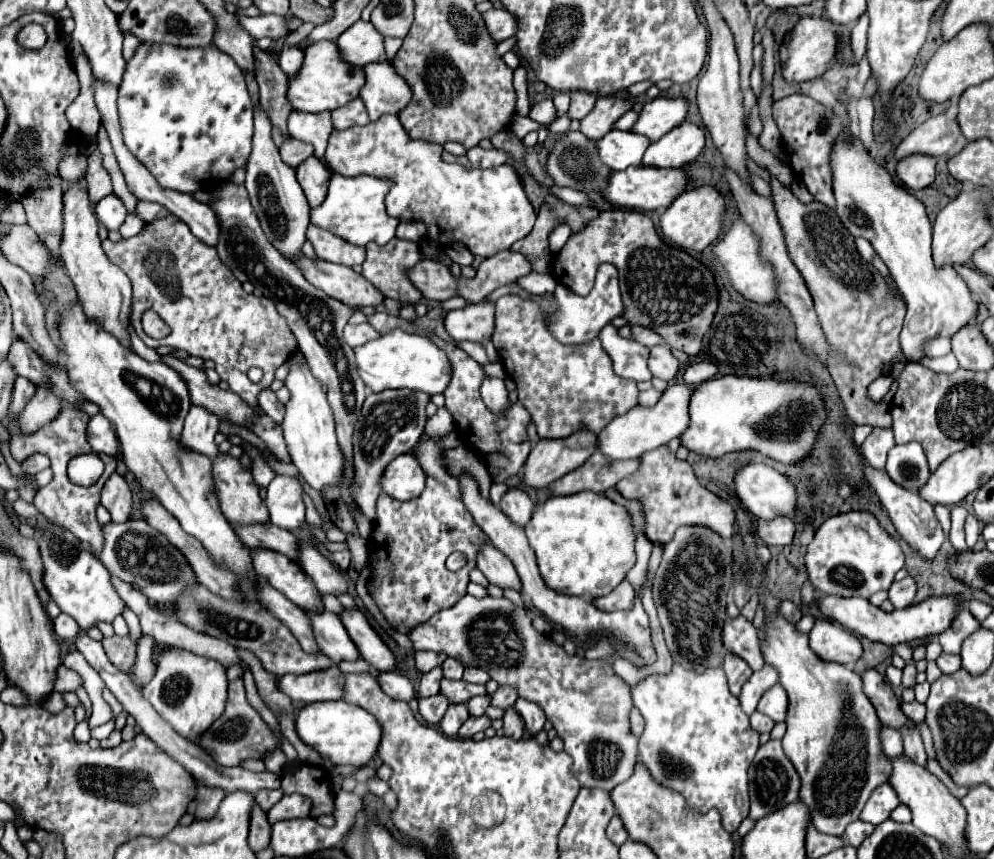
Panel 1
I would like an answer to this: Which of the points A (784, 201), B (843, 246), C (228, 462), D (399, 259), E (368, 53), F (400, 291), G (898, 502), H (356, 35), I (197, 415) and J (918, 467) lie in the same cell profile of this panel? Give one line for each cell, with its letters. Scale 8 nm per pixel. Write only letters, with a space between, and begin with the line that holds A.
A B
C
D F
E H
G
I
J

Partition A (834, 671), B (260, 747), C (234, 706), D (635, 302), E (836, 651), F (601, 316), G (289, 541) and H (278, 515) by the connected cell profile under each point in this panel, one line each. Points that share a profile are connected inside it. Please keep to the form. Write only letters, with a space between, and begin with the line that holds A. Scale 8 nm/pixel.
A
B C
D
E
F
G
H

